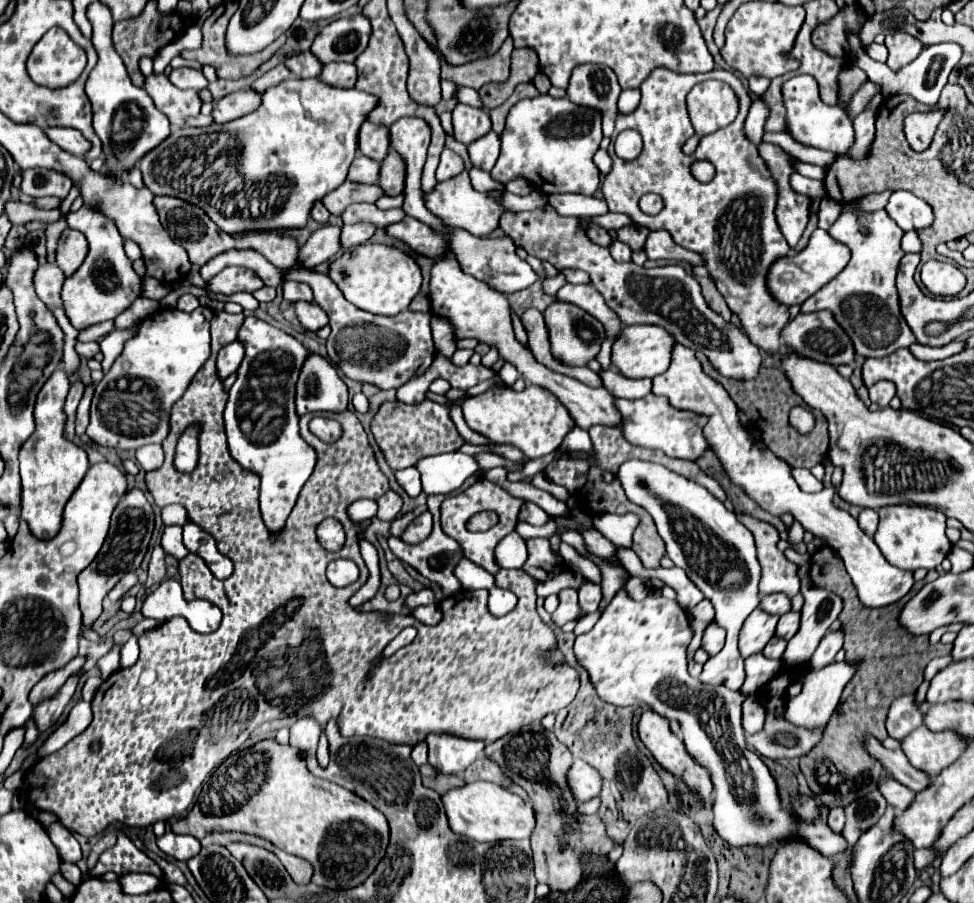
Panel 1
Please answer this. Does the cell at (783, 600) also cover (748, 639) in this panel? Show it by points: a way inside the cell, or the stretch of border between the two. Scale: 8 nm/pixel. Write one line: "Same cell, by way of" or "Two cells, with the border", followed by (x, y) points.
Two cells, with the border (759, 606), (763, 611), (765, 611), (765, 613), (769, 613), (769, 615), (779, 616)

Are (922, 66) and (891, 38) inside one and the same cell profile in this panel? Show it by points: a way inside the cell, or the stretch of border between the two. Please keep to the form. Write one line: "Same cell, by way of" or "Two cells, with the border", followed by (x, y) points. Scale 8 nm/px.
Two cells, with the border (886, 63), (894, 72), (898, 72), (898, 70), (904, 68), (905, 65), (912, 63), (921, 54), (921, 51), (925, 47)

